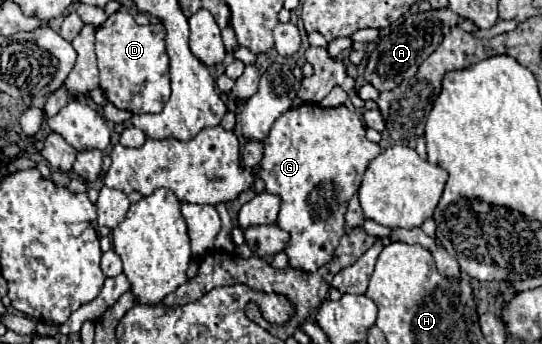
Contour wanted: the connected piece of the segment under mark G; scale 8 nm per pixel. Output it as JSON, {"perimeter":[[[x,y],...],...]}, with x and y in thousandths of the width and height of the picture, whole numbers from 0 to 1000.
{"perimeter":[[[576,299],[520,328],[483,416],[487,456],[476,509],[487,520],[491,555],[520,578],[509,654],[535,683],[531,718],[524,724],[531,770],[579,794],[605,759],[616,759],[624,701],[635,683],[642,584],[664,549],[683,468],[705,433],[675,404],[664,328],[635,305],[594,317]]]}

